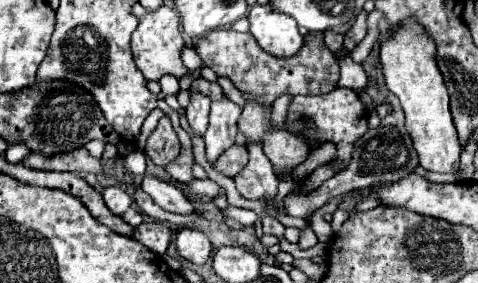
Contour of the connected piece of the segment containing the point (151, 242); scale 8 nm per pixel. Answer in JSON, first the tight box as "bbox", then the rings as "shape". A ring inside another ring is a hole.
{"bbox":[134,222,172,256],"shape":[[[142,222],[134,230],[134,238],[140,240],[148,250],[162,256],[170,244],[172,230],[168,226],[164,226],[162,222]]]}

